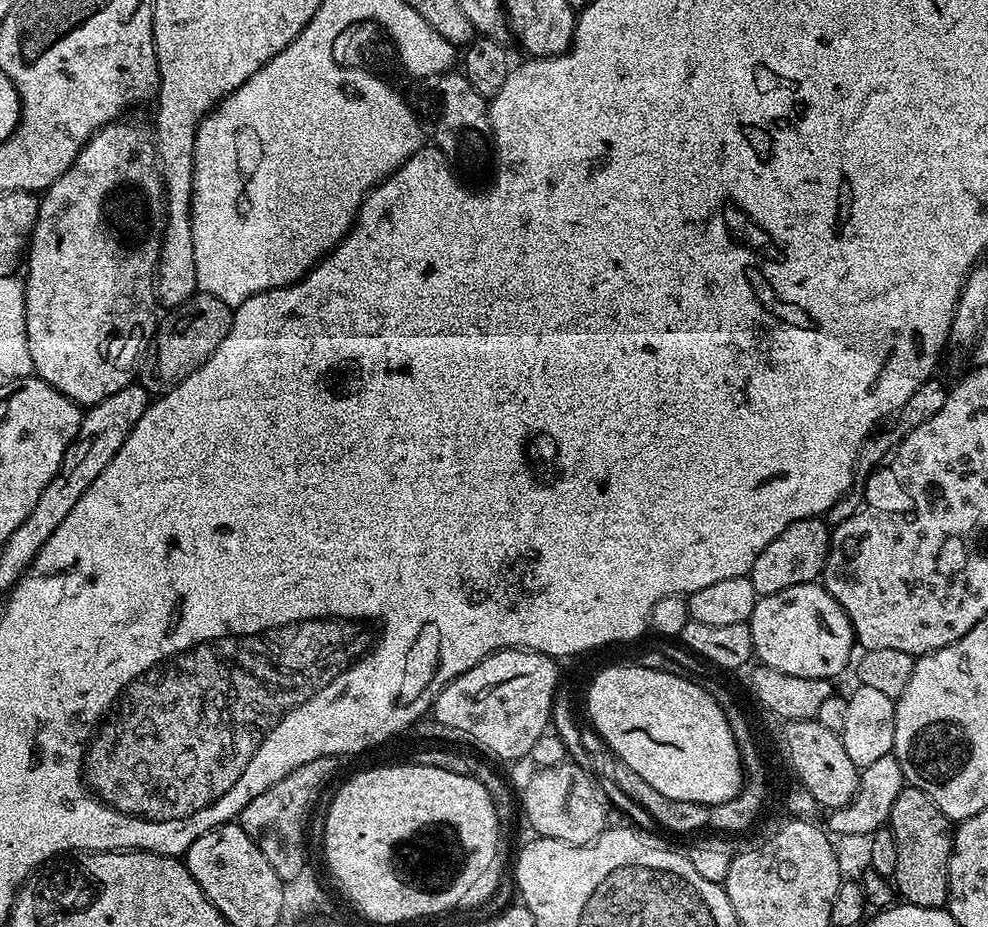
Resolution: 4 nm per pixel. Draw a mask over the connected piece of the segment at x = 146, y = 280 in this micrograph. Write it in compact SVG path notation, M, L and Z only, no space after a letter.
M117 122L115 124L107 124L100 131L95 132L88 140L88 144L78 154L78 158L74 158L74 162L70 166L70 170L66 170L66 174L62 174L62 178L58 178L51 184L49 188L45 188L39 197L40 209L36 215L36 225L32 227L31 237L26 245L26 264L28 260L28 277L23 277L24 285L24 305L26 306L26 332L28 341L30 342L30 356L32 358L32 371L40 379L45 380L50 386L54 386L54 390L58 390L62 394L66 394L66 398L70 398L75 404L81 406L91 406L102 402L106 398L110 398L110 394L118 394L118 390L122 390L127 384L133 383L136 372L136 359L140 356L140 347L144 344L144 339L149 339L150 334L155 333L158 327L158 315L156 316L156 308L158 309L158 301L156 299L156 269L160 263L160 242L164 239L164 222L166 219L166 193L164 190L164 178L162 175L162 165L156 158L156 142L154 132L151 127L148 128L144 124L124 124L125 122Z

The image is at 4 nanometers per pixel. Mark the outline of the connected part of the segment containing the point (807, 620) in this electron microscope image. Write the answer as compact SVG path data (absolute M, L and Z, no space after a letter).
M820 582L790 586L790 590L778 590L778 594L759 597L747 625L752 635L755 659L765 668L782 670L782 674L794 674L794 678L832 680L847 666L848 659L849 664L853 659L854 637L850 618Z

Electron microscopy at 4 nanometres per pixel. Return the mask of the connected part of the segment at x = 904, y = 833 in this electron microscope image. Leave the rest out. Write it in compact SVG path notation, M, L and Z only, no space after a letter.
M905 786L894 802L890 827L898 846L898 870L894 877L897 893L914 906L944 908L948 902L953 821L948 820L922 790Z

